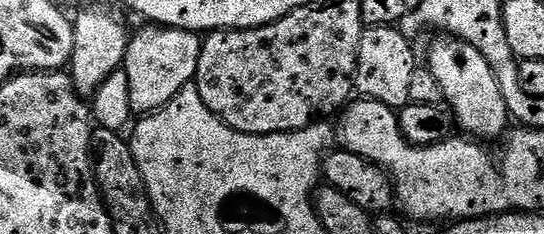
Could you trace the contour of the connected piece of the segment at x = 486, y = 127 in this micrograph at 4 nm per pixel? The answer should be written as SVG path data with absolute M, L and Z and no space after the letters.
M452 38L437 39L441 40L435 41L429 48L427 66L431 70L431 74L435 74L435 79L438 80L439 86L443 86L445 104L448 105L453 113L456 127L460 131L462 128L465 131L462 133L466 137L480 138L482 141L493 140L496 136L501 135L504 137L506 135L505 127L511 124L511 117L507 110L507 102L503 102L503 90L499 90L499 82L487 62L487 58L483 58L483 54L479 54L479 50L475 50L475 46L471 46L462 40Z

